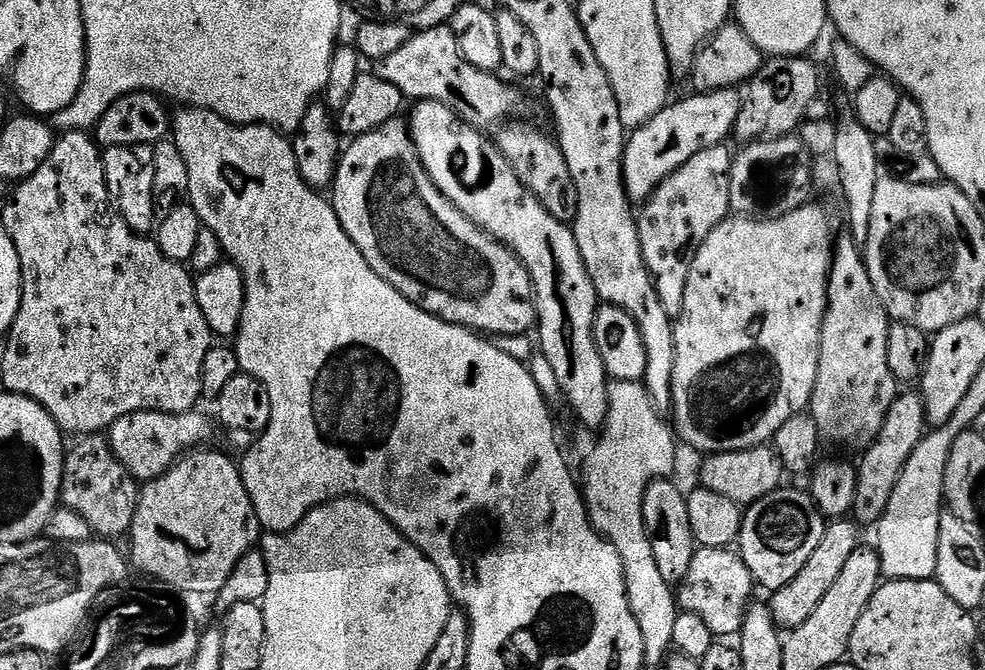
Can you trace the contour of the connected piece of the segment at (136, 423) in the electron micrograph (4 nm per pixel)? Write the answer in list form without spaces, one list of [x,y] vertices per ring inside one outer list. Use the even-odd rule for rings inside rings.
[[[200,410],[191,412],[135,412],[118,418],[110,429],[114,454],[138,482],[155,480],[167,472],[189,450],[199,449],[212,436],[211,415],[203,416]]]

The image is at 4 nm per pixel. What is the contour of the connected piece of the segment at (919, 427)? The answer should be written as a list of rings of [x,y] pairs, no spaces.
[[[901,391],[894,406],[890,406],[890,414],[886,414],[886,422],[878,438],[863,449],[864,457],[858,461],[857,492],[851,511],[861,525],[879,524],[882,514],[886,514],[886,506],[890,506],[890,494],[894,494],[894,486],[898,486],[898,478],[910,454],[914,454],[914,446],[918,446],[918,442],[925,434],[926,413],[923,395],[916,393],[915,396],[912,392]]]

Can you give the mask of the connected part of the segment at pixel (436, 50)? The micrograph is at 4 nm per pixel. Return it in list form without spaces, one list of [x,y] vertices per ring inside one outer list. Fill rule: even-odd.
[[[448,26],[417,31],[408,39],[406,46],[402,46],[402,50],[379,61],[378,75],[390,82],[390,86],[398,86],[398,90],[402,90],[402,94],[409,101],[437,100],[453,108],[459,116],[471,118],[473,121],[481,120],[476,121],[481,125],[499,125],[515,117],[515,112],[520,108],[519,90],[514,85],[499,80],[496,72],[470,66],[470,62],[464,60],[456,35]]]

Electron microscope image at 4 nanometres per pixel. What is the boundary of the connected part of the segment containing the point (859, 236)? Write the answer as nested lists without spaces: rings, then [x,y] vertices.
[[[855,115],[839,117],[836,125],[838,139],[831,159],[836,160],[836,172],[840,175],[840,188],[844,191],[844,204],[848,207],[850,235],[857,244],[867,245],[870,238],[870,209],[874,207],[874,190],[880,181],[882,165],[876,153],[876,137],[856,121]]]

